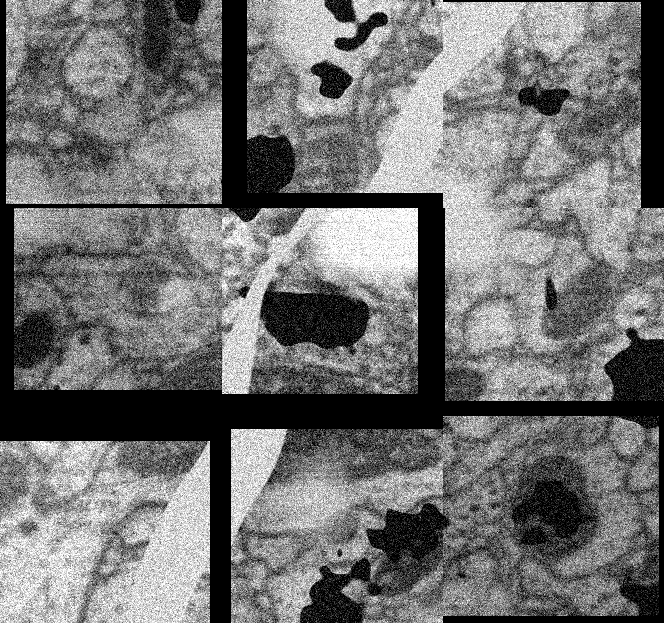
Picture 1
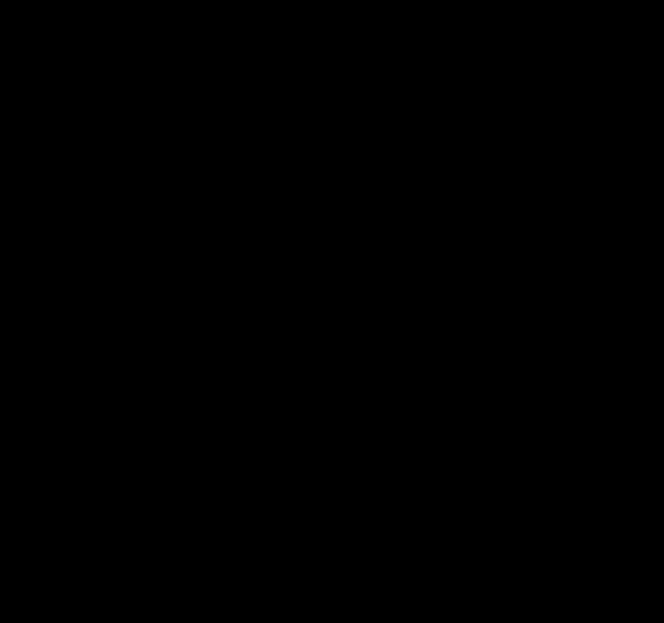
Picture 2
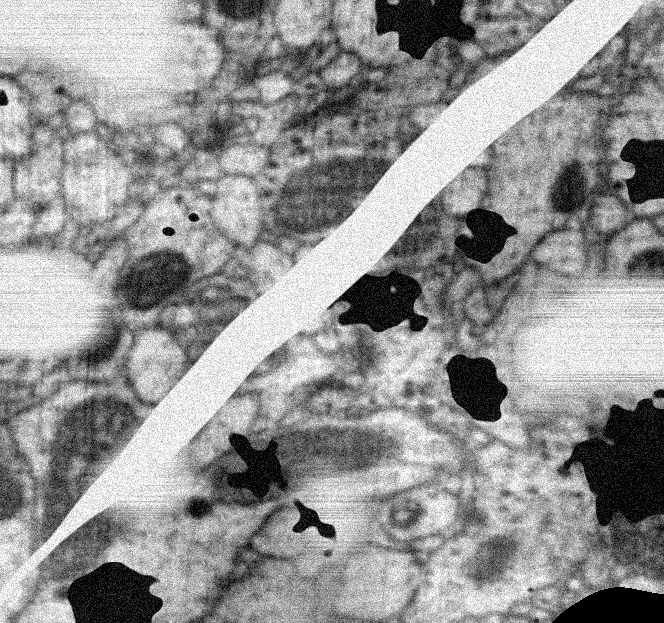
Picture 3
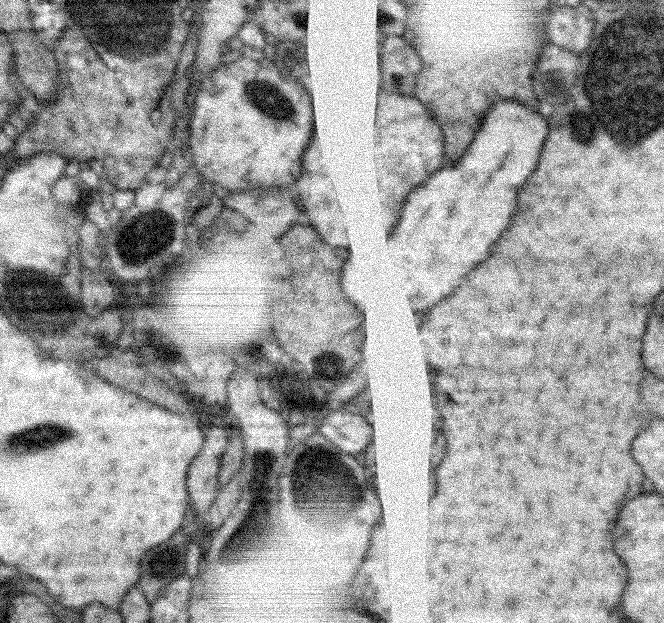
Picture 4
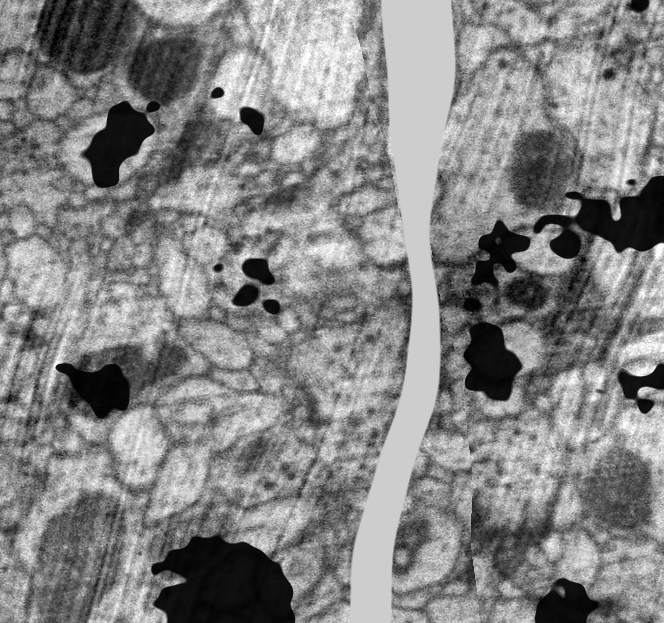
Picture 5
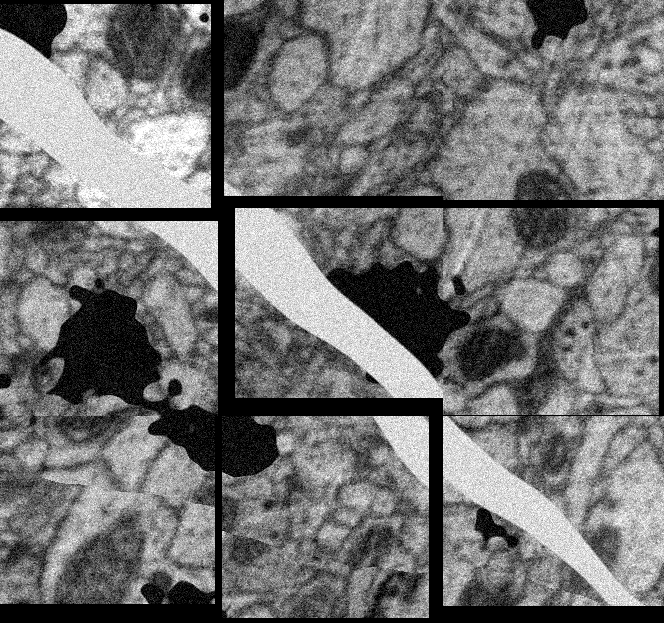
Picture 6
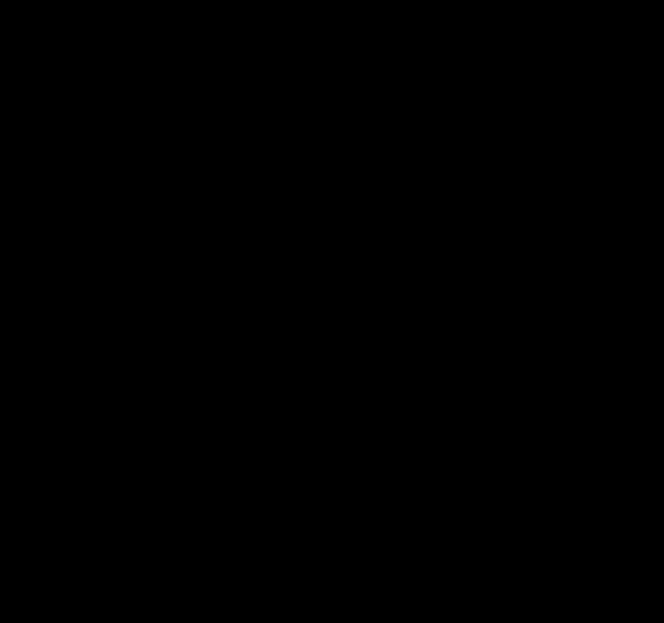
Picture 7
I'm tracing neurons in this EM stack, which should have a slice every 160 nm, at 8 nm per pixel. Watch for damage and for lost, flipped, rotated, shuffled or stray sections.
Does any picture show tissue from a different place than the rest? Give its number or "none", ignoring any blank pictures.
4

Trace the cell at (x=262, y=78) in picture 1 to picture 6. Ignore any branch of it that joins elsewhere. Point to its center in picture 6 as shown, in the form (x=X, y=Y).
(x=385, y=110)

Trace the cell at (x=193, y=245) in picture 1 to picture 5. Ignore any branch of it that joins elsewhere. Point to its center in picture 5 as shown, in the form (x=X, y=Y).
(x=184, y=286)

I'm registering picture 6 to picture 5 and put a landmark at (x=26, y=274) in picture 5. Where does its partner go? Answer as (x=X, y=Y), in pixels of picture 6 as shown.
(x=26, y=329)

